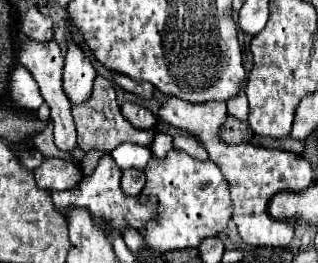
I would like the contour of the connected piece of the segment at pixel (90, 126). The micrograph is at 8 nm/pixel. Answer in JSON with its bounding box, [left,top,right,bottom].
[73,76,153,176]

